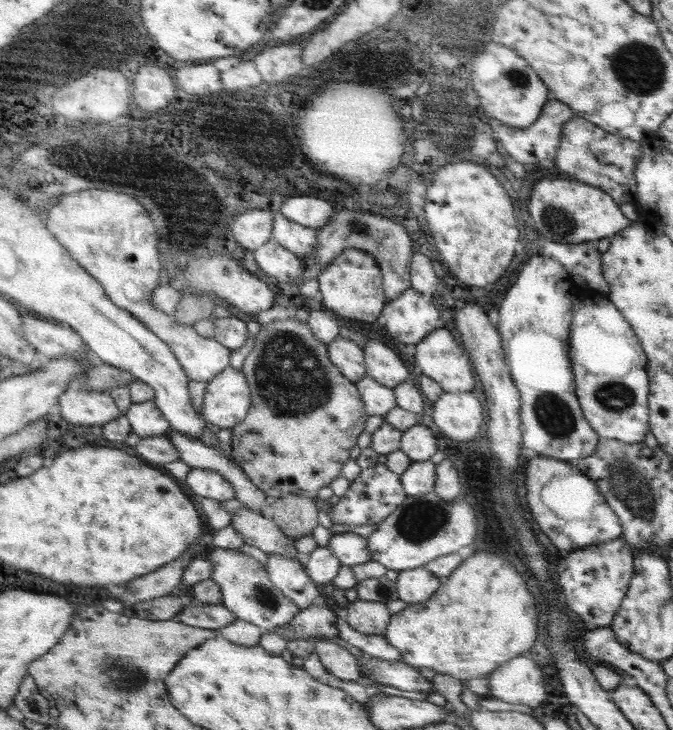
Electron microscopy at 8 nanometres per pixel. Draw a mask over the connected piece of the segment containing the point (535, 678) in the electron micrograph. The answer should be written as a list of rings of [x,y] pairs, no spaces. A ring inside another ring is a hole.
[[[523,656],[507,660],[489,674],[487,696],[507,704],[541,708],[547,696],[545,684],[541,680],[541,666]]]

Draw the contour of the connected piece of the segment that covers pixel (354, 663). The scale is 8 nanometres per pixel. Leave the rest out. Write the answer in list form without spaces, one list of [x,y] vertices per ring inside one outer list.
[[[317,638],[313,642],[315,652],[319,656],[319,660],[341,680],[359,680],[359,676],[363,676],[363,672],[357,668],[359,666],[359,658],[345,648],[343,644],[339,644],[333,638]]]

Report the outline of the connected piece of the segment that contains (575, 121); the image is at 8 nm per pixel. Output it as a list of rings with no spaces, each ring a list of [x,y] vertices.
[[[573,116],[567,122],[563,122],[563,126],[561,126],[553,164],[555,164],[555,170],[561,170],[567,178],[603,190],[619,206],[619,204],[635,204],[637,182],[635,182],[633,168],[635,168],[635,162],[639,160],[639,156],[641,156],[639,142],[609,134],[607,130],[599,128],[597,124],[593,124],[585,118]]]

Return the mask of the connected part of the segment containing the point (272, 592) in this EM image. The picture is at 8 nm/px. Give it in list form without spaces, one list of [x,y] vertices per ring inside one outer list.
[[[207,548],[205,558],[213,564],[211,580],[215,580],[221,586],[223,592],[223,604],[235,612],[241,620],[257,624],[263,632],[283,628],[285,624],[293,622],[301,608],[271,580],[269,568],[263,566],[259,560],[243,554],[241,550],[223,550],[223,548]]]

